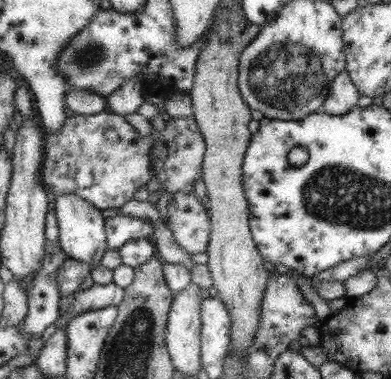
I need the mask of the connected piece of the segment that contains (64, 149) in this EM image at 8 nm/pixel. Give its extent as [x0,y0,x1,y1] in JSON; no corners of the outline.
[41,110,152,210]

